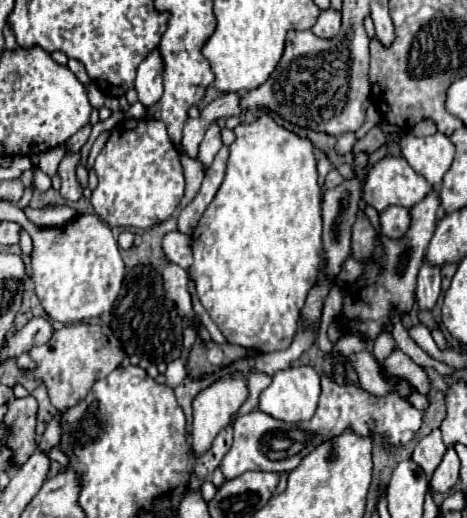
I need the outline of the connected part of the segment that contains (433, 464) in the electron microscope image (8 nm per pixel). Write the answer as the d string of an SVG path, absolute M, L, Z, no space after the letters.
M432 430L428 436L424 436L418 446L414 448L412 460L426 472L426 476L430 478L434 474L434 470L438 468L442 456L446 452L446 444L442 442L440 430Z

